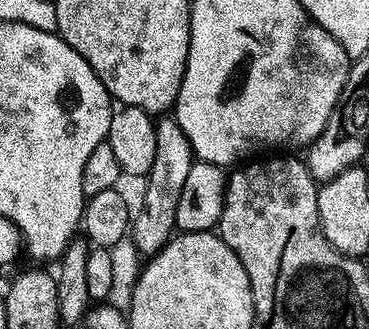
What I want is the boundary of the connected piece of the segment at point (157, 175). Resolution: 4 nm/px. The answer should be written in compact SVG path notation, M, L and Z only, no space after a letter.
M174 118L160 119L156 123L155 133L157 150L153 154L153 166L145 177L147 185L143 188L143 205L139 212L137 208L134 213L129 229L129 240L135 243L136 250L143 258L150 258L160 252L176 231L177 198L181 198L185 178L189 178L189 170L197 162L189 146L189 138L185 138L185 130L181 130Z

